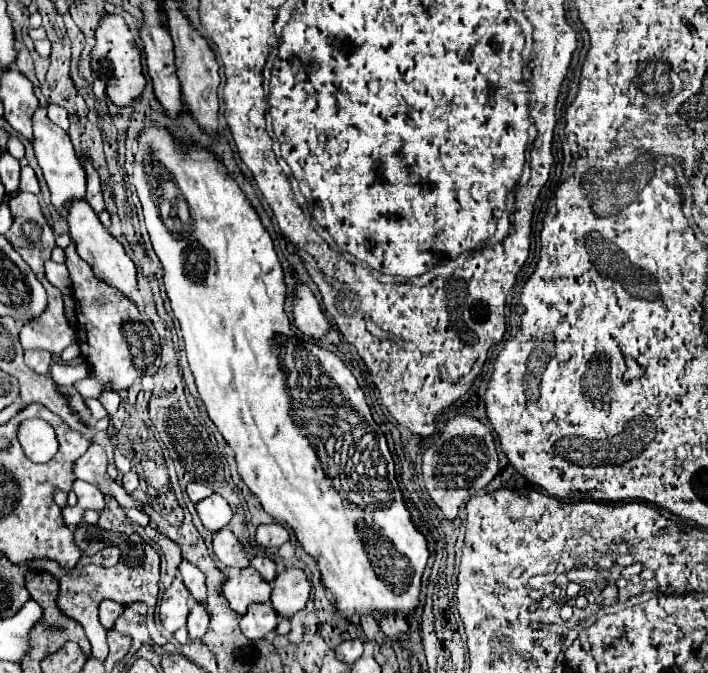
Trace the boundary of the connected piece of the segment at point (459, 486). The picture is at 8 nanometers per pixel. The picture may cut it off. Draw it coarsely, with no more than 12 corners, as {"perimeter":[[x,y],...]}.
{"perimeter":[[456,415],[422,457],[446,519],[498,473],[492,431]]}

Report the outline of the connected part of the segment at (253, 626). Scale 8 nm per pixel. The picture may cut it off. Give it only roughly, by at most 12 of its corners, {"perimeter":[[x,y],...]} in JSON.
{"perimeter":[[254,603],[240,621],[250,639],[264,639],[278,625],[270,603]]}

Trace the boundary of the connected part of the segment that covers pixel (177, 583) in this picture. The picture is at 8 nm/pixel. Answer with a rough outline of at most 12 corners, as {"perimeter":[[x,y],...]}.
{"perimeter":[[176,577],[164,591],[160,621],[174,633],[186,625],[190,591]]}

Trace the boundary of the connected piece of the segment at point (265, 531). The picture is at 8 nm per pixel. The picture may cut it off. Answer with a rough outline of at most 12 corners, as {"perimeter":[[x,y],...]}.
{"perimeter":[[278,523],[258,525],[256,541],[262,547],[280,547],[290,541]]}

